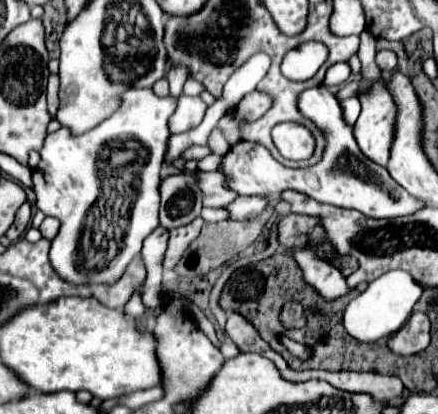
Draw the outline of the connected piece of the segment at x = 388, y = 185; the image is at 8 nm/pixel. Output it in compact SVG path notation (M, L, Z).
M324 85L306 89L298 97L298 109L304 117L312 119L320 129L326 133L326 151L320 163L304 169L290 169L278 163L270 151L262 145L242 141L240 145L234 145L226 155L222 163L222 171L230 177L230 189L234 189L238 195L280 195L286 189L300 191L318 203L328 203L344 209L356 209L362 211L368 217L374 219L388 219L388 217L404 217L408 213L414 213L416 209L422 209L414 197L410 197L390 175L384 167L376 165L374 161L368 161L354 139L354 127L346 123L342 115L342 107L332 91L328 91Z

